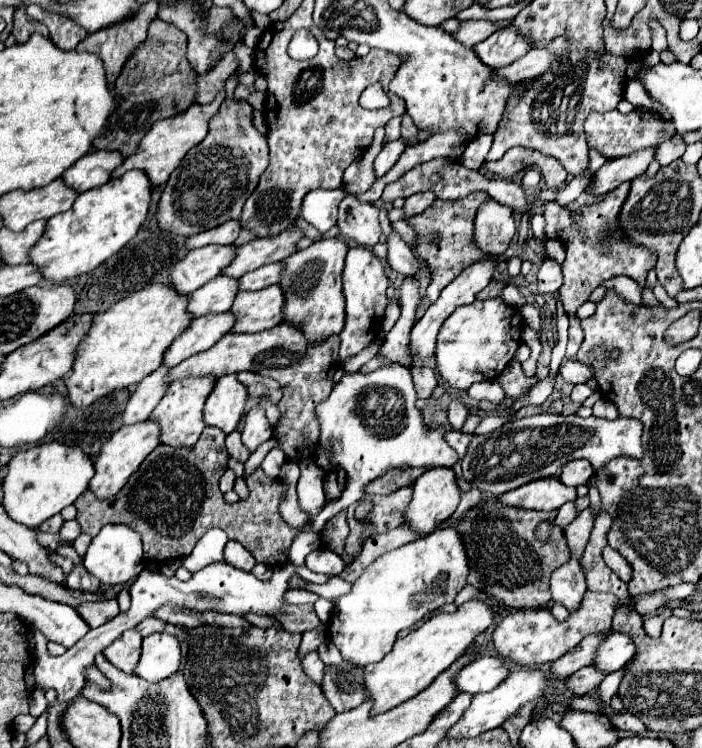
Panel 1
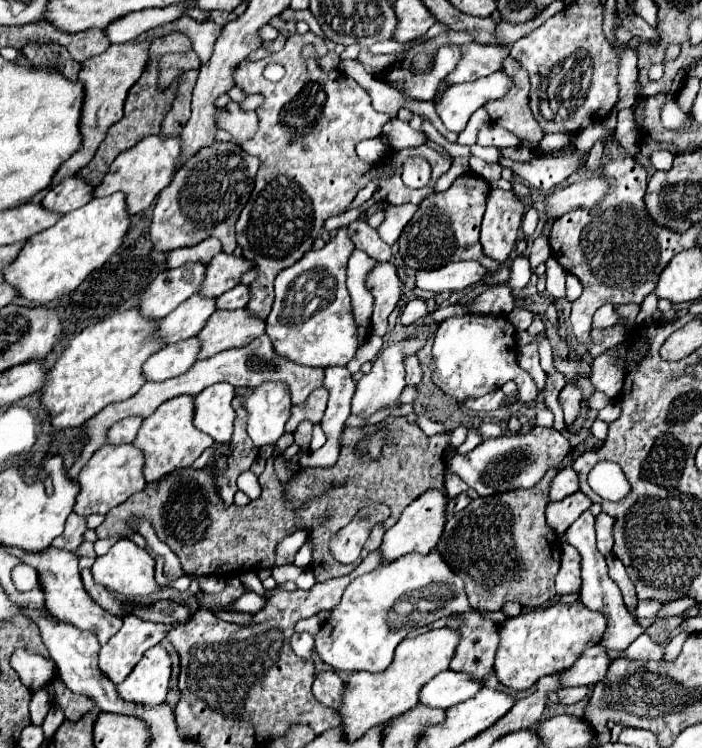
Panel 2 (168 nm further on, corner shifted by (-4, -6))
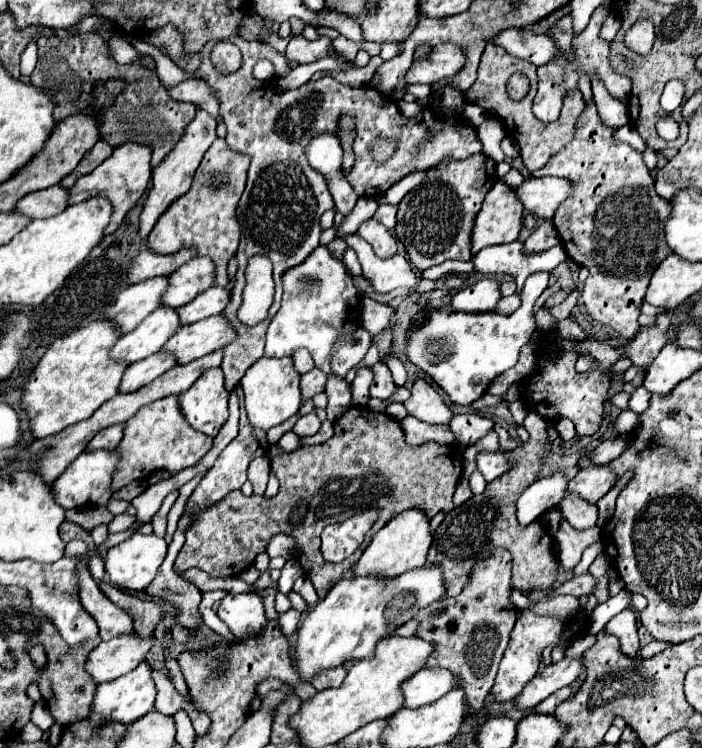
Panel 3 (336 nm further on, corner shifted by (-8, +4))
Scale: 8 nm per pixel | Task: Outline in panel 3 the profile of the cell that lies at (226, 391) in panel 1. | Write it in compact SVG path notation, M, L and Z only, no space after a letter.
M209 368L203 372L197 382L177 398L187 424L207 436L215 438L229 418L229 394L223 386L221 368Z

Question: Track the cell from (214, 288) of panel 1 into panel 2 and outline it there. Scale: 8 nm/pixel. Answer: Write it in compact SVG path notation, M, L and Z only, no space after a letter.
M195 294L159 322L159 332L167 344L197 336L215 310L215 298Z

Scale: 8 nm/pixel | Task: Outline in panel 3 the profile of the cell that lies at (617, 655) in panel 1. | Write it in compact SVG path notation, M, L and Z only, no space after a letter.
M563 658L561 662L543 668L543 672L535 674L535 678L531 682L527 682L523 692L515 698L515 708L533 710L549 694L557 692L563 686L573 684L575 678L579 676L581 668L583 668L581 660L569 660L569 658Z

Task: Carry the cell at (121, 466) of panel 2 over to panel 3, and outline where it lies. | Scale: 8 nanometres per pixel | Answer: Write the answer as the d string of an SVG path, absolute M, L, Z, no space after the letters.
M111 450L83 452L81 456L77 456L77 460L73 460L73 464L69 464L69 468L51 486L55 502L59 506L63 506L65 510L83 508L83 506L87 506L87 502L95 504L95 506L105 506L111 498L109 484L111 484L111 474L113 474L117 460L119 460L117 452L111 452Z

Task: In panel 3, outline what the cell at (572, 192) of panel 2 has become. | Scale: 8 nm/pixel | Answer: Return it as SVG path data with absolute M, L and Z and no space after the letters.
M529 178L515 190L527 212L541 220L551 220L553 212L569 194L569 182L561 178Z

